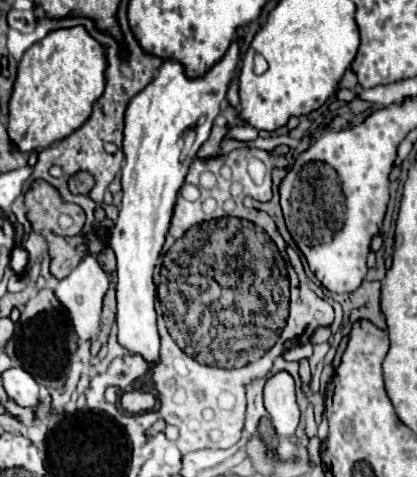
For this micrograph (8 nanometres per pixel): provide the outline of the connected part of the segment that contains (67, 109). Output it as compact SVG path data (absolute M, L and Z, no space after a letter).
M85 26L51 30L41 42L33 44L19 62L17 82L9 100L9 136L13 144L21 152L47 148L81 128L105 90L105 70L105 48Z

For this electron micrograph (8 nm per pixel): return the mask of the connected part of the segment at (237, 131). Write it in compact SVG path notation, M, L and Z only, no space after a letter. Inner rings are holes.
M233 126L229 130L229 138L237 138L237 140L243 140L243 142L249 142L249 140L257 138L257 130L253 126Z

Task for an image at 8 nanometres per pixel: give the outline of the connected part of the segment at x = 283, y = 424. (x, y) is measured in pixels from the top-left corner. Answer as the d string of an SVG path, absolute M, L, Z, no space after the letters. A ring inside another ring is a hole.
M279 372L265 384L265 408L271 416L277 436L293 436L299 424L299 406L291 374Z

